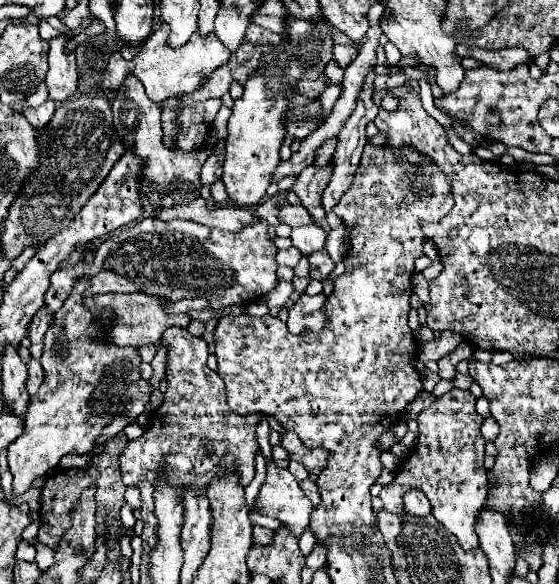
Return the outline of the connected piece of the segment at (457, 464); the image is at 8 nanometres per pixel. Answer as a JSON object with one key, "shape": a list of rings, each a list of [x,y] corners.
{"shape":[[[452,389],[424,409],[416,421],[420,425],[416,445],[412,447],[404,465],[400,463],[402,469],[398,467],[394,481],[380,491],[384,509],[400,515],[402,495],[410,489],[420,489],[432,503],[432,515],[436,521],[458,537],[462,549],[480,549],[476,523],[486,505],[488,477],[484,469],[486,441],[480,433],[484,417],[476,413],[476,397],[470,391]]]}

